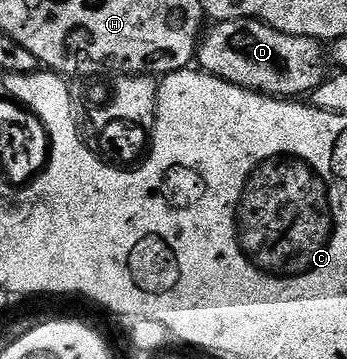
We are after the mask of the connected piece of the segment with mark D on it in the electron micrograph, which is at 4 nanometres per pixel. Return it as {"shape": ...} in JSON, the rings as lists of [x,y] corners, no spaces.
{"shape":[[[234,19],[213,22],[203,32],[195,62],[207,75],[225,79],[247,91],[292,99],[311,96],[324,84],[324,59],[326,63],[326,47],[319,39],[294,37],[254,19]]]}

